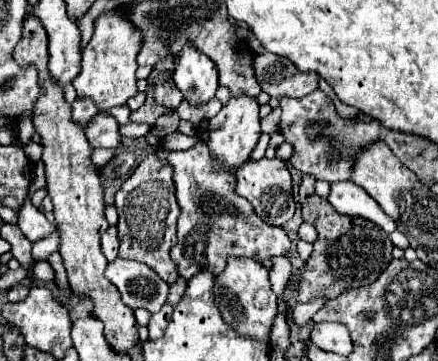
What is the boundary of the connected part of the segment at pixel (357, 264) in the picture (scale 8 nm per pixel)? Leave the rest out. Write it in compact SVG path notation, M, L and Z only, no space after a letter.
M303 175L299 187L299 201L303 219L315 225L319 237L313 243L315 251L305 265L305 273L301 277L297 301L305 303L317 295L325 295L327 299L337 297L341 291L349 287L371 285L393 259L393 243L381 227L361 217L347 217L333 209L333 205L315 193L315 179L311 175Z

